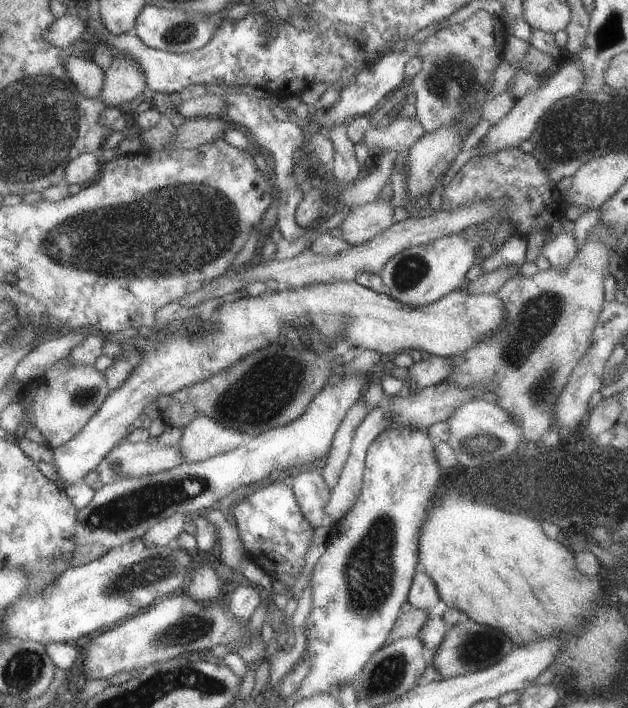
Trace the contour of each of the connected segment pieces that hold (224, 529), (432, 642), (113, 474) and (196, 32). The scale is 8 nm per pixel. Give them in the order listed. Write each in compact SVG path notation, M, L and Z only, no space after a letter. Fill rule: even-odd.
M209 508L209 510L199 512L197 516L199 518L205 518L207 522L211 522L219 530L219 544L217 546L221 548L221 560L227 566L231 566L231 568L237 570L237 562L245 554L245 548L243 548L243 544L239 540L237 528L231 528L227 524L227 518L229 516L225 516L225 510L211 510Z
M433 616L433 618L427 622L427 626L423 626L423 630L419 632L419 638L421 638L423 644L425 644L425 646L423 646L423 648L425 648L425 658L429 660L427 668L423 670L423 676L425 676L429 682L441 682L441 680L443 680L441 674L439 674L439 670L435 668L435 664L431 664L431 660L433 660L437 648L441 646L443 638L447 636L447 630L449 630L449 626L445 624L445 620L439 618L439 616Z
M123 440L99 462L97 476L101 484L115 484L125 478L143 478L157 472L171 470L183 462L179 442L173 446L137 442L131 444Z
M145 6L139 16L135 18L135 24L131 28L131 34L137 36L145 46L169 54L185 54L203 48L219 30L223 16L205 16L199 12L185 12L185 10L165 10L159 6Z

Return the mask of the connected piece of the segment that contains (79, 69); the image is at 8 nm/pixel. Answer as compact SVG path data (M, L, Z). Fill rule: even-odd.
M69 58L65 62L69 80L73 80L73 84L77 86L77 90L85 96L85 98L99 98L99 92L103 92L103 82L105 82L105 72L99 70L99 66L95 66L89 60L83 58Z

